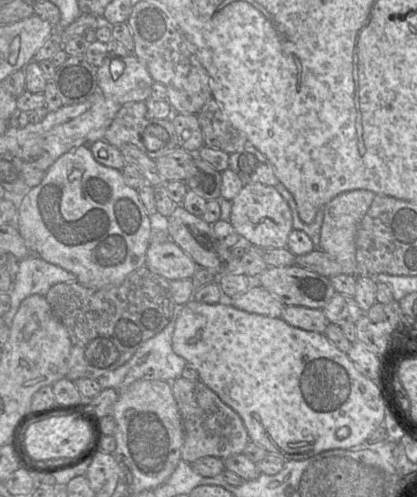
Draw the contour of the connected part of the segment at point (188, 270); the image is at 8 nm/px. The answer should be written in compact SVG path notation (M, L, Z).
M151 242L146 251L145 266L171 280L192 279L199 266L175 242Z

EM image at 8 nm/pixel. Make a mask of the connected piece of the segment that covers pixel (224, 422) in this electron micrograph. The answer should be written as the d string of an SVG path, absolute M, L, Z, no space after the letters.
M178 377L171 381L171 390L181 417L184 442L181 460L193 463L204 457L225 459L240 454L249 443L249 435L239 415L215 392L199 381Z

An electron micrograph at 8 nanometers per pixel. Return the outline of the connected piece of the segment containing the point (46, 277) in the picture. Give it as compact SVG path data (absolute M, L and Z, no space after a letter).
M34 254L19 260L18 272L9 292L10 309L1 316L4 325L11 326L13 318L25 298L31 295L45 296L53 285L63 282L77 282L77 278L71 272Z

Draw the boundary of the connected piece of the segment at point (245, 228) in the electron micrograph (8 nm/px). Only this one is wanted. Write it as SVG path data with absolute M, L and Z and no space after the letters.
M259 182L249 183L231 201L229 222L245 240L246 245L265 248L285 248L288 236L293 230L292 214L289 205L274 186Z

